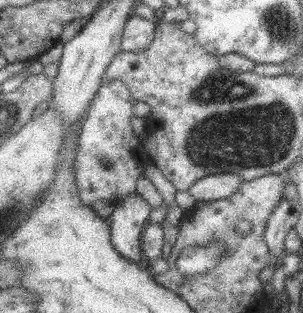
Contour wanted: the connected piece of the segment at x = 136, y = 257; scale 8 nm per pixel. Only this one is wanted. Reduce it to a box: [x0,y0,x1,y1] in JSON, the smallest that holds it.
[111,193,151,265]

